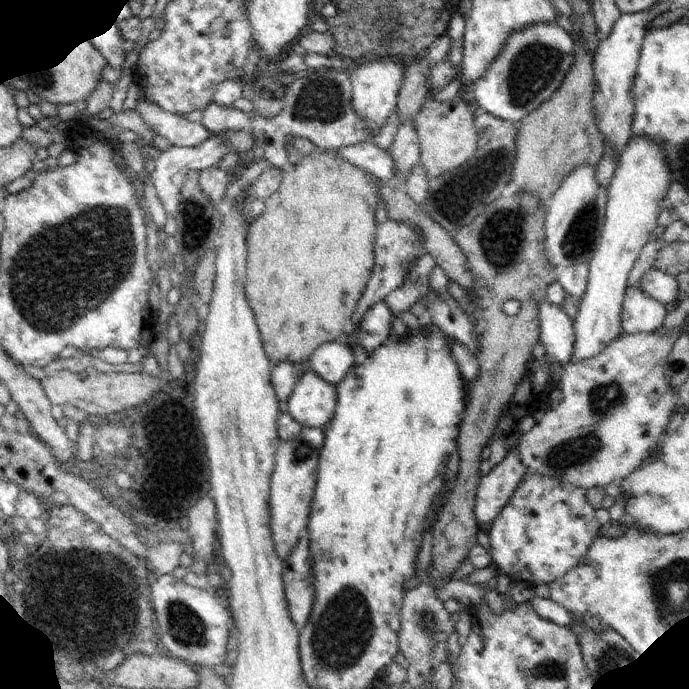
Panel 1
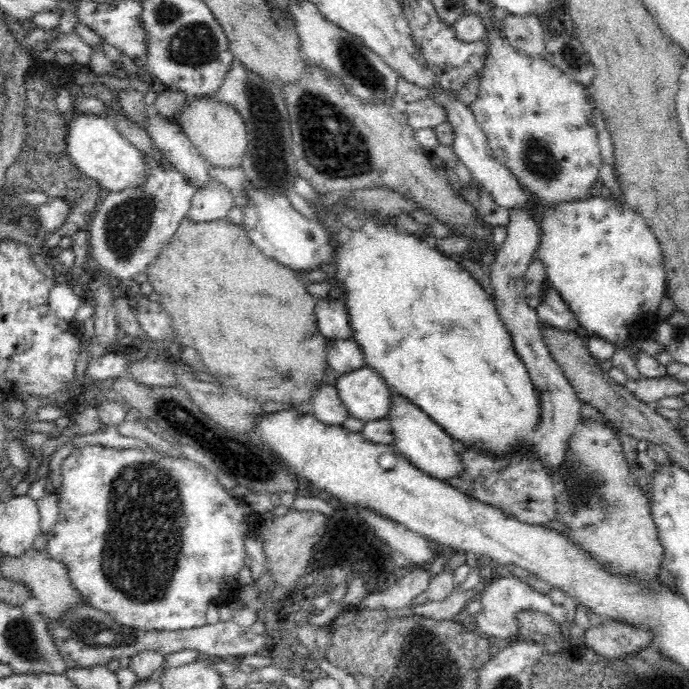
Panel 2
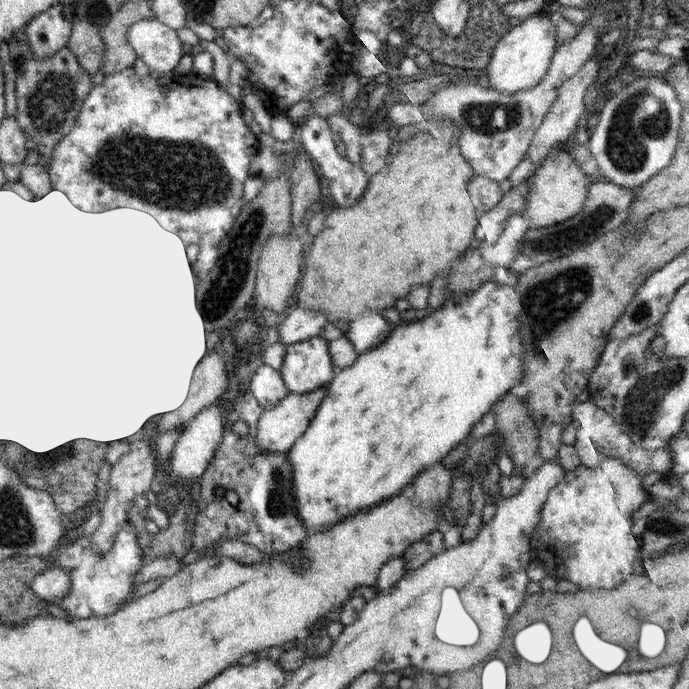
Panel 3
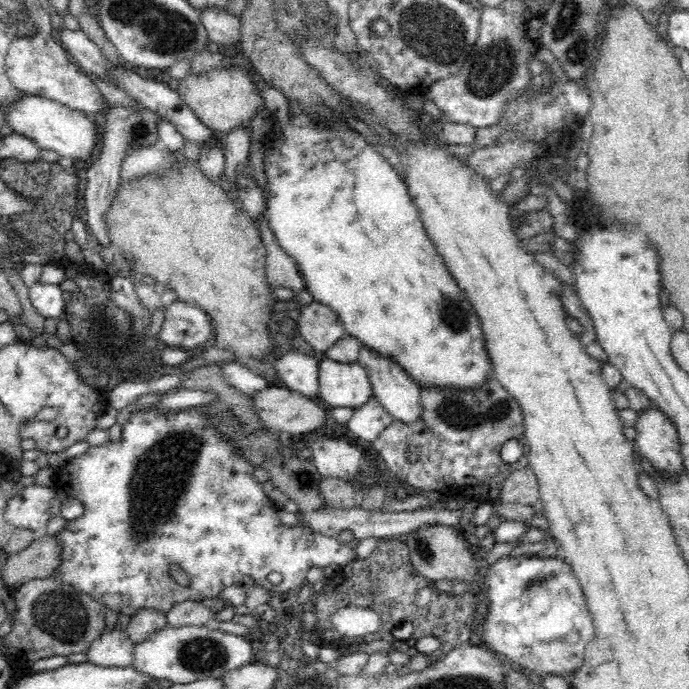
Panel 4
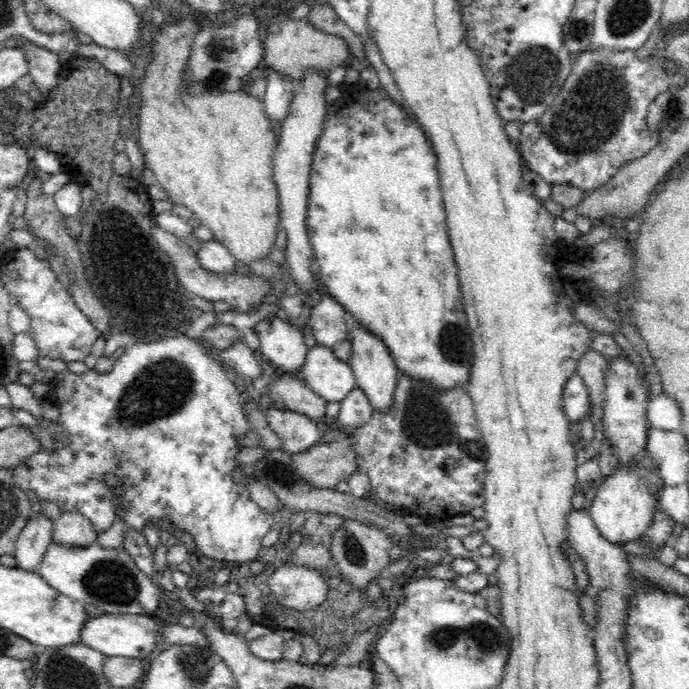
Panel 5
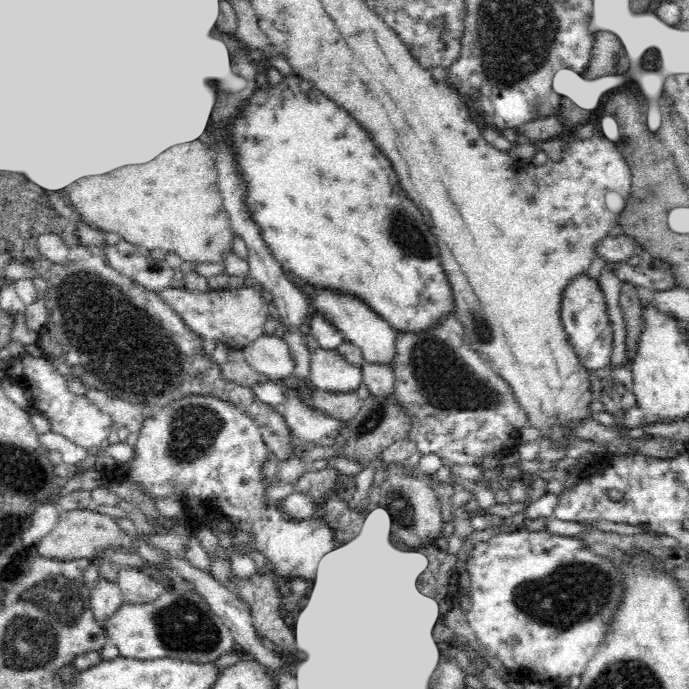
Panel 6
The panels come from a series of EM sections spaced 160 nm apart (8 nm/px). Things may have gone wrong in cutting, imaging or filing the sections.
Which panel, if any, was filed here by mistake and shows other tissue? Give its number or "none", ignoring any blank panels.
none

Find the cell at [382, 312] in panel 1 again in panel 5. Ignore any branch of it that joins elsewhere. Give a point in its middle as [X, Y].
[327, 319]

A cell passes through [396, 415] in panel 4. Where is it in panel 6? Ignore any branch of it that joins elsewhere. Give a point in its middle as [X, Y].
[358, 323]

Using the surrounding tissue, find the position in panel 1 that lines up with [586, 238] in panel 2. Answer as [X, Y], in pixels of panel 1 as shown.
[560, 496]

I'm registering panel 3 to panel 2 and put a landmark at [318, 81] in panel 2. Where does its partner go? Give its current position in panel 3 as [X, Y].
[600, 289]

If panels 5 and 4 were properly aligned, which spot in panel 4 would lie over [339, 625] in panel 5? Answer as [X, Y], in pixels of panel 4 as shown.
[426, 613]

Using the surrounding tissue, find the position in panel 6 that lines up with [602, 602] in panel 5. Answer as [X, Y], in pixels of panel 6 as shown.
[669, 510]

